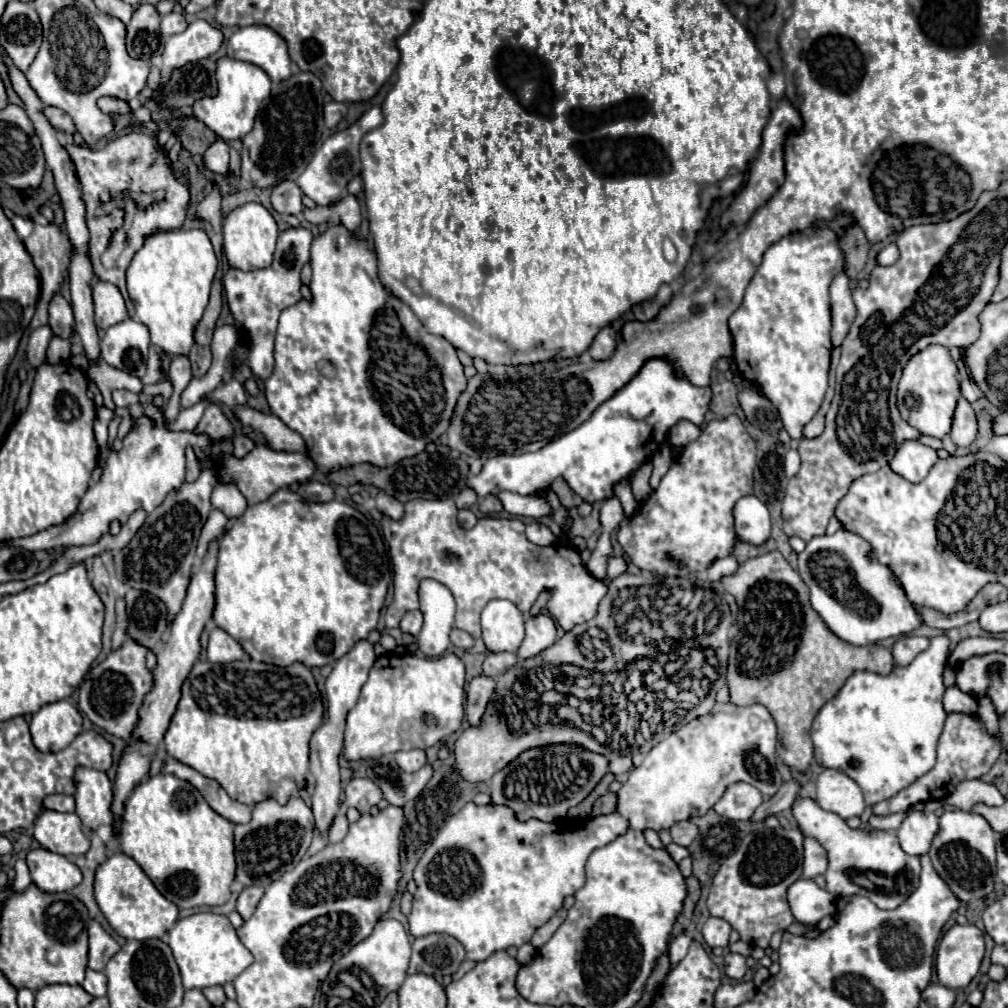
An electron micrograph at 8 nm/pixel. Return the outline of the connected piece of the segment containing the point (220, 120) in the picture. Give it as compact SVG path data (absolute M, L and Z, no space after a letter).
M229 56L217 60L215 78L217 78L217 94L197 100L193 104L193 114L199 120L203 120L223 140L237 140L245 136L249 128L253 128L257 108L261 106L261 100L265 100L265 96L269 96L271 92L271 80L267 72L261 70L259 66Z

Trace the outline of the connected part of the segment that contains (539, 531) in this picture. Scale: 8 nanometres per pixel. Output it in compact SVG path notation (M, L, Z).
M539 522L527 524L527 538L537 546L551 546L551 544L557 542L553 532L545 524L539 524Z

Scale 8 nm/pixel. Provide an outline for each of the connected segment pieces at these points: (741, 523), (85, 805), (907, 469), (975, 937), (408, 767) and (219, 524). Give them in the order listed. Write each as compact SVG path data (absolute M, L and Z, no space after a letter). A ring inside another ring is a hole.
M753 494L743 496L733 510L737 536L749 544L763 544L771 536L771 518L767 506Z
M77 768L75 772L75 802L77 802L77 816L89 830L97 830L101 824L111 824L111 802L113 802L113 788L111 780L105 772L93 768Z
M905 440L897 448L897 452L895 452L893 460L889 462L889 466L893 468L893 472L901 474L905 480L921 482L927 476L929 468L937 460L939 460L939 456L937 456L937 452L933 448L923 446L917 440Z
M955 924L949 928L939 942L935 958L939 982L953 990L965 988L979 972L983 952L983 932L977 926Z
M407 750L407 752L397 752L395 760L399 764L401 770L405 772L417 772L419 768L423 768L427 764L425 752L423 750Z
M211 510L207 522L205 522L203 528L201 528L201 536L199 536L199 542L197 542L197 556L199 556L199 558L205 556L209 542L215 540L215 538L219 538L219 536L223 534L225 526L227 526L225 514L223 514L221 510Z

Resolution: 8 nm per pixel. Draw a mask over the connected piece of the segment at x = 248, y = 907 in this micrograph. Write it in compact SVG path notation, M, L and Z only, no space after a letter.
M247 886L247 888L243 888L239 898L237 898L237 912L245 920L249 920L251 914L255 912L255 908L257 908L261 896L263 896L263 888L261 886Z

